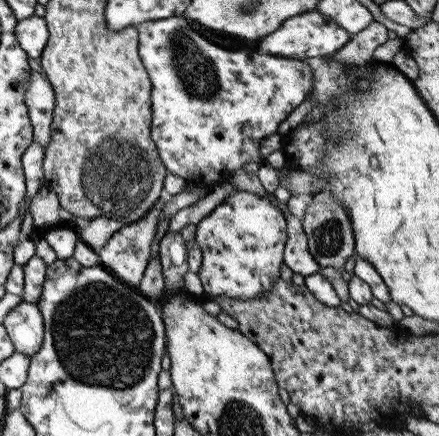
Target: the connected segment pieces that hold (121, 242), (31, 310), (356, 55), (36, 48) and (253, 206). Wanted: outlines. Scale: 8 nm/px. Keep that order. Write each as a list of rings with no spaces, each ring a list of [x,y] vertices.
[[[162,195],[151,206],[150,210],[140,220],[132,224],[124,224],[120,230],[112,233],[102,250],[99,251],[100,265],[109,270],[118,279],[130,284],[134,287],[139,286],[139,282],[143,277],[148,261],[151,258],[152,242],[154,242],[156,223],[161,218],[163,207],[170,195]]]
[[[20,301],[8,312],[2,323],[16,351],[32,356],[40,350],[44,338],[44,323],[37,304]]]
[[[372,21],[364,30],[357,32],[334,56],[334,62],[364,65],[373,60],[377,46],[388,40],[388,29],[378,21]]]
[[[36,15],[17,20],[14,34],[20,48],[33,59],[42,54],[49,37],[46,21]]]
[[[234,192],[196,226],[195,241],[202,251],[199,274],[205,294],[248,300],[270,290],[280,276],[287,242],[287,220],[266,196]]]

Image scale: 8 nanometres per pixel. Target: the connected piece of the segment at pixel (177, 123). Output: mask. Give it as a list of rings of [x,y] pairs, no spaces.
[[[183,15],[173,16],[172,18],[164,18],[162,20],[151,20],[140,23],[137,27],[139,32],[138,54],[144,63],[146,72],[148,73],[150,82],[153,83],[151,88],[152,103],[152,141],[156,146],[158,158],[164,163],[166,171],[180,176],[188,180],[196,180],[200,184],[209,187],[220,185],[228,181],[236,171],[241,170],[242,165],[247,162],[262,162],[260,158],[260,142],[269,135],[276,134],[279,125],[285,121],[291,112],[300,106],[307,98],[308,88],[312,88],[312,78],[310,78],[310,70],[304,62],[300,60],[286,60],[286,58],[276,58],[276,56],[260,56],[256,52],[230,52],[224,48],[218,48],[214,44],[210,44],[208,40],[200,33],[194,31]]]

